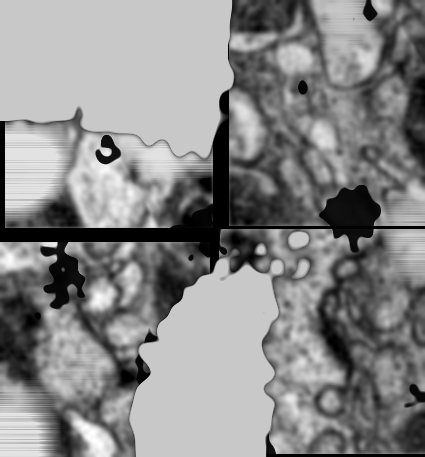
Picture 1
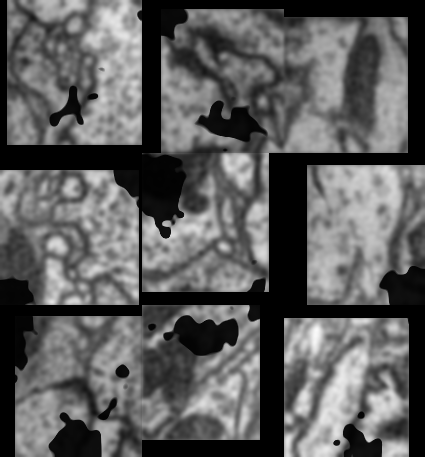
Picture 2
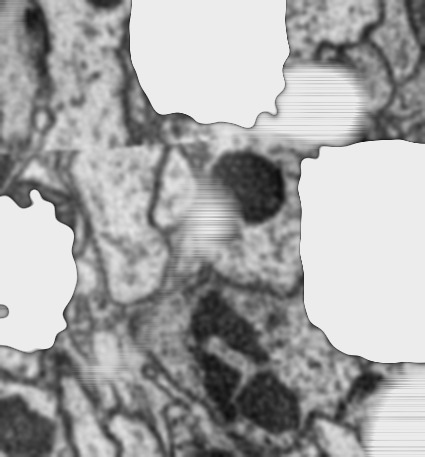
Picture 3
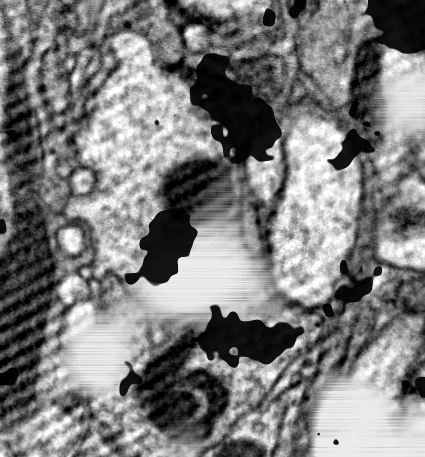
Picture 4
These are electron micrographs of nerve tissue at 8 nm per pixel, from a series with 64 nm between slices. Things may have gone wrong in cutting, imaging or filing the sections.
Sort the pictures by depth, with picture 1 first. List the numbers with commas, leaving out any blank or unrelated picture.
1, 3, 2, 4

